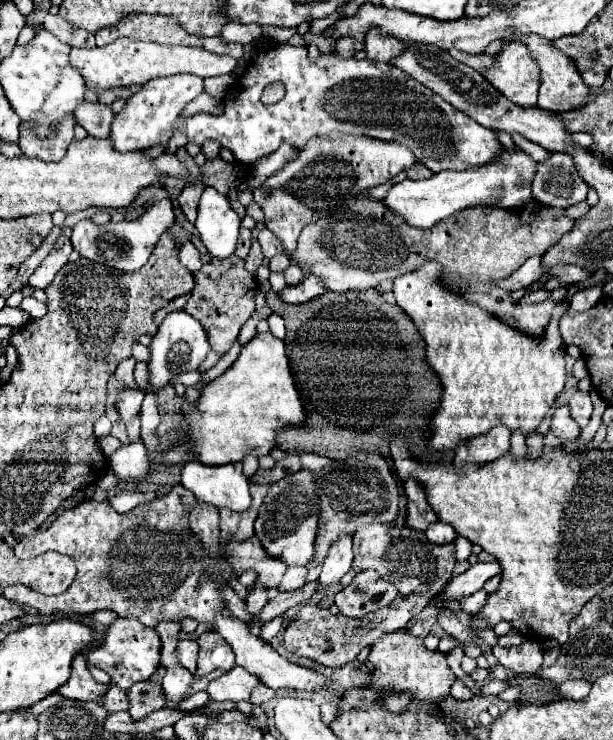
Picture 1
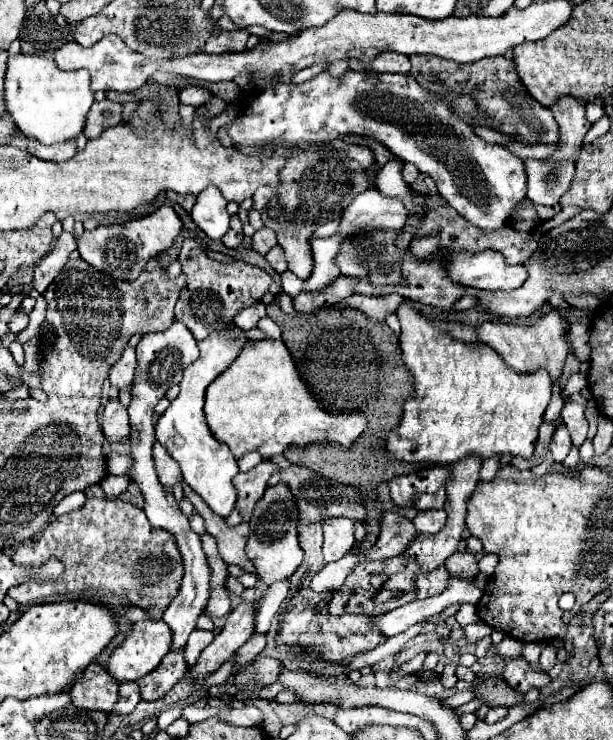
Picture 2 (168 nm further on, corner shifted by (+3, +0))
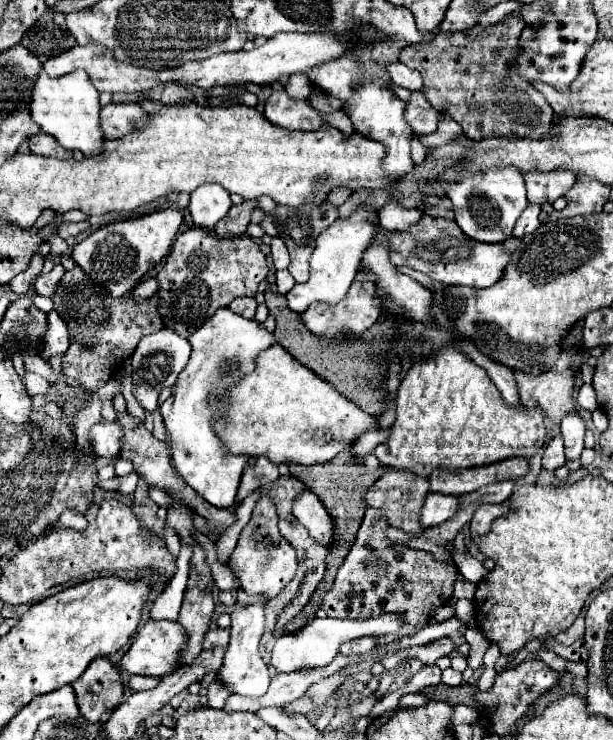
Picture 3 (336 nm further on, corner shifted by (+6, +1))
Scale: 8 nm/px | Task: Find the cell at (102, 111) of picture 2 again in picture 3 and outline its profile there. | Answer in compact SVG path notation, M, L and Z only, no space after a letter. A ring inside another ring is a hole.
M110 103L102 107L100 119L106 139L120 139L122 135L128 135L134 129L142 129L148 123L148 113L138 103Z

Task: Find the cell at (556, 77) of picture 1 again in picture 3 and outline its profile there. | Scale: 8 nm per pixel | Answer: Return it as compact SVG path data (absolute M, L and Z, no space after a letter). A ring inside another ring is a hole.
M532 171L530 175L524 175L526 181L526 189L528 189L528 201L536 203L536 205L544 205L544 203L554 203L556 199L560 199L562 195L566 195L566 191L574 185L574 175L570 171L554 171L554 173L538 173Z

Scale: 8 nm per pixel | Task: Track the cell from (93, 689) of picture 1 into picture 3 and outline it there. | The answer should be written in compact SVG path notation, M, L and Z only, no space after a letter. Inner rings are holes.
M106 657L94 659L72 687L76 691L80 713L90 723L98 723L100 715L112 711L124 695L120 671Z

